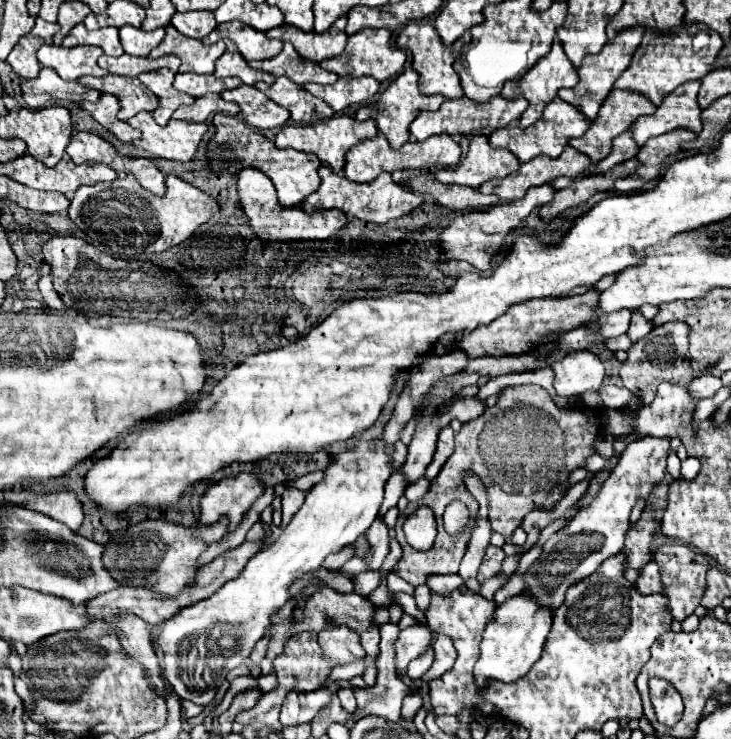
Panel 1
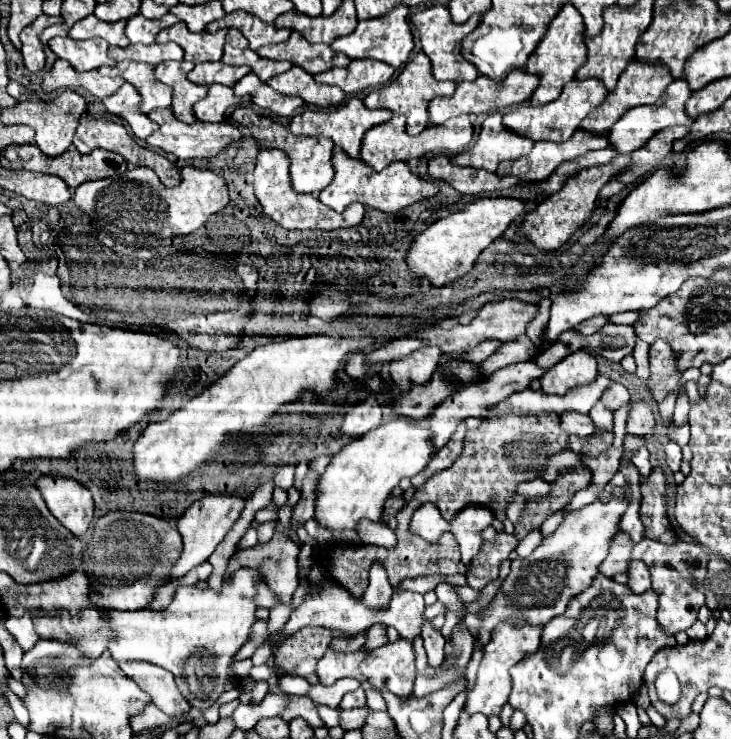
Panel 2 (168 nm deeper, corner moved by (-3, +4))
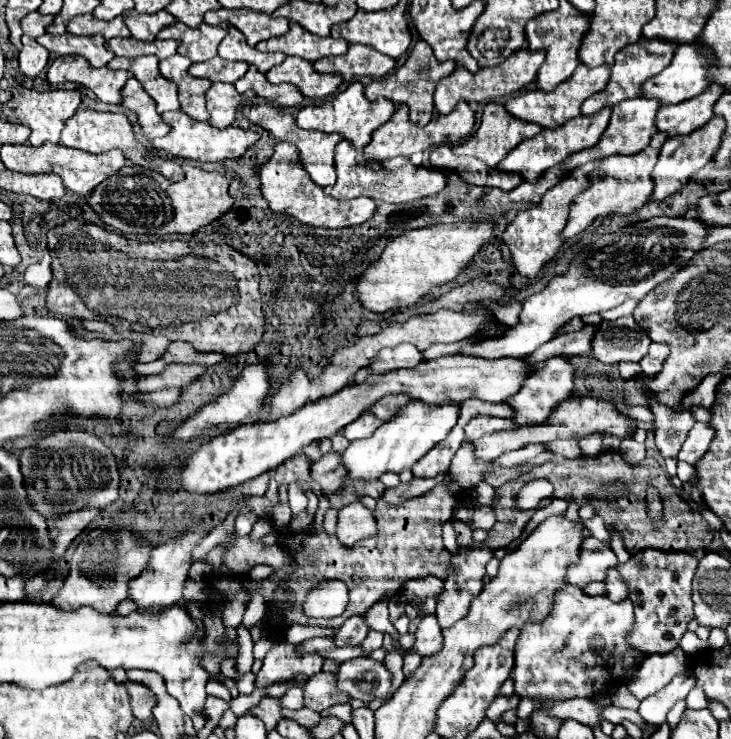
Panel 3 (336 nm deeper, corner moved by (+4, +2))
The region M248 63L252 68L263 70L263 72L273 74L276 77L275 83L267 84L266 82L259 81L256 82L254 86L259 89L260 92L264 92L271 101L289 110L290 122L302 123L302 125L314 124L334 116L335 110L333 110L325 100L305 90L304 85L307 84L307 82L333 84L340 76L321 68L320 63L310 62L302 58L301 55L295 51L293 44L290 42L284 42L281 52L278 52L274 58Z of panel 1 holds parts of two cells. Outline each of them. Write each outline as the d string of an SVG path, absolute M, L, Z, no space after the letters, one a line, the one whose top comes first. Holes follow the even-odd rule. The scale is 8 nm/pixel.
M284 42L281 52L278 52L274 58L248 63L252 68L263 70L275 77L285 76L300 85L305 85L307 82L333 84L340 77L321 68L320 63L302 58L290 42Z
M285 76L276 77L272 84L259 81L254 86L271 101L289 110L292 123L314 124L332 118L335 114L335 110L325 100Z

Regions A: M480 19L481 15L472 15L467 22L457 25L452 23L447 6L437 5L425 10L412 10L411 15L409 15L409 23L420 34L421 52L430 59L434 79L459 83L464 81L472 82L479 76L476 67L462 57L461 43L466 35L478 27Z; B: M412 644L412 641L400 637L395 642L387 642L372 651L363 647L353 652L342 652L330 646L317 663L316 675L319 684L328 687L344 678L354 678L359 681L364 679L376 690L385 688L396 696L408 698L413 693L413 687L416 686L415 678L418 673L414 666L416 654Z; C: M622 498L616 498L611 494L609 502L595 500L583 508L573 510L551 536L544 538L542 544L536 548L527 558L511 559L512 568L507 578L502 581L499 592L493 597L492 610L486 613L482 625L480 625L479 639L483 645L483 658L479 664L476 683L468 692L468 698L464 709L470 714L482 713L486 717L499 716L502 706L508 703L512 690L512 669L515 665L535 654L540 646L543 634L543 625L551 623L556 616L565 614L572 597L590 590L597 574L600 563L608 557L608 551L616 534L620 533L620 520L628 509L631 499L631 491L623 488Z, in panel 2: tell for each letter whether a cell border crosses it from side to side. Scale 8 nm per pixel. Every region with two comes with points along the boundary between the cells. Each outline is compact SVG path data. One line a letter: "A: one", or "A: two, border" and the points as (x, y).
A: one
B: two, border (370, 651), (359, 664), (363, 678)
C: two, border (542, 625), (528, 622), (514, 624), (509, 620), (501, 620), (491, 630), (485, 645)

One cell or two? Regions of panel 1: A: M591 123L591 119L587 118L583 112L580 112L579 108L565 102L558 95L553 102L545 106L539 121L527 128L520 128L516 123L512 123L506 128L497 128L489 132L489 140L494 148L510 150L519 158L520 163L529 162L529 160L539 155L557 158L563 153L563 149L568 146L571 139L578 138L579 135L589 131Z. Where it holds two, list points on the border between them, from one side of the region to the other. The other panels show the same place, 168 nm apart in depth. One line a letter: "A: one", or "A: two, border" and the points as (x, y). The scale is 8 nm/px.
A: one

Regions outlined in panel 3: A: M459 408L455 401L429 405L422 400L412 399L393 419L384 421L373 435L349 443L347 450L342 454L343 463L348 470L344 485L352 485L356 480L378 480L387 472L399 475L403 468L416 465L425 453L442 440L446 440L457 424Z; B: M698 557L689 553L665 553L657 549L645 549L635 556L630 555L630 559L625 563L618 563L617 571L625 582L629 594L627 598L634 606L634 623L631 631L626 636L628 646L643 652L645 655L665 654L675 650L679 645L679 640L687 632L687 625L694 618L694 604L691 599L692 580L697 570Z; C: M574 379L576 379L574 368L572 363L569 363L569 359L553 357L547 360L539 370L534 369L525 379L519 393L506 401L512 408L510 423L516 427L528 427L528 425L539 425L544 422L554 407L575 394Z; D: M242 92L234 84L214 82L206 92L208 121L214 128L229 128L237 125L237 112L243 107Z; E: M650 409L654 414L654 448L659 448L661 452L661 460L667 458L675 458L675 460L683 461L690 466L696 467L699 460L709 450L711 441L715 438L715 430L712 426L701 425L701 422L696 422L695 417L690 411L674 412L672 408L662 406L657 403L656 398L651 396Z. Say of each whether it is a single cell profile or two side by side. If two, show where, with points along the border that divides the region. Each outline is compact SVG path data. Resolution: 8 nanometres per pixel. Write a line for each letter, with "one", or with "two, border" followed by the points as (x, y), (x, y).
A: one
B: one
C: one
D: one
E: two, border (696, 422), (686, 433), (686, 437), (677, 455), (678, 459)

